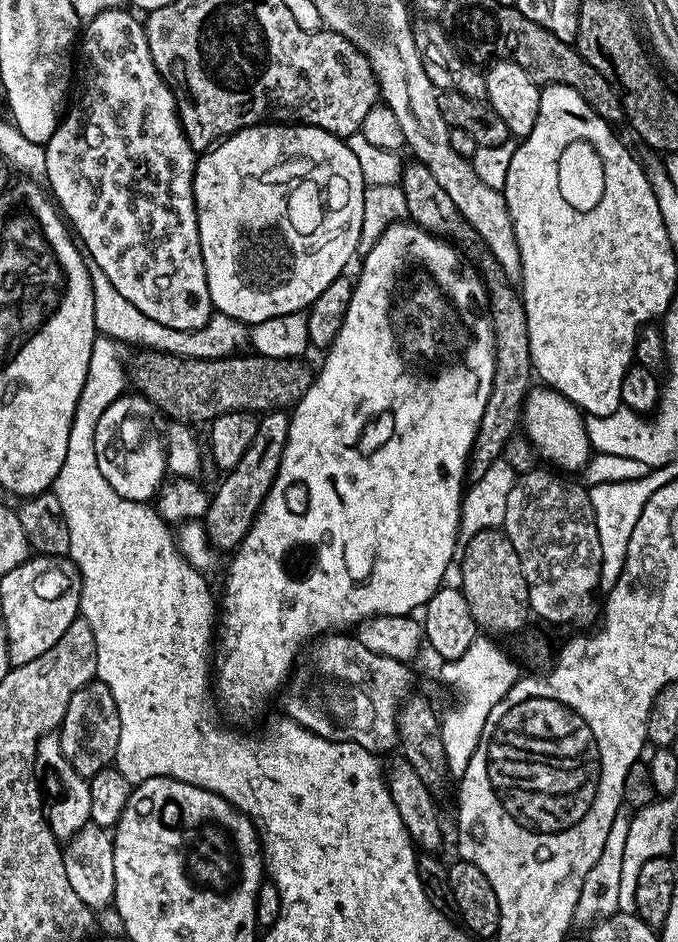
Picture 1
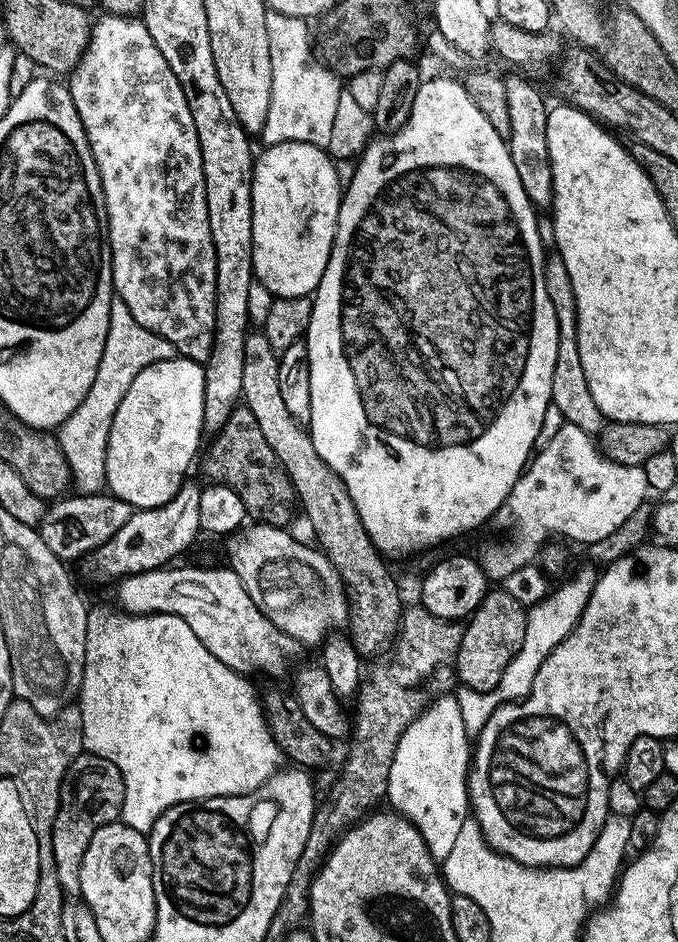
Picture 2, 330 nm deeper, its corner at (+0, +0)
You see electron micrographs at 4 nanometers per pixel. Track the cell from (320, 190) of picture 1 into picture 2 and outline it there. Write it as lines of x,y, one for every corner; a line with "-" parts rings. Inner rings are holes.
282,142
281,144
270,144
263,149
265,152
255,157
252,165
252,218
253,218
253,270
255,279
262,285
266,286
266,290
272,292
273,297
294,298
295,296
311,297
315,293
316,288
320,285
322,274
326,270
326,262
332,256
332,243
336,237
336,223
338,222
338,214
340,213
340,202
342,199
342,180
340,184
340,176
336,173
338,168
337,161
328,155
325,149
314,146
310,142

